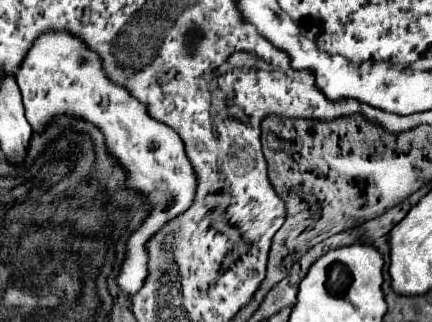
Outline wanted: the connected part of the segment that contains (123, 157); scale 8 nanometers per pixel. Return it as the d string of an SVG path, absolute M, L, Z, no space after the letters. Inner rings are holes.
M46 31L42 33L22 59L16 71L16 83L22 91L26 119L32 129L40 131L60 113L72 113L90 123L96 123L104 137L110 153L118 157L118 163L128 171L128 187L148 193L148 203L154 205L142 227L130 237L126 261L118 275L118 285L126 293L134 295L142 289L148 275L146 243L154 237L168 221L190 209L196 195L196 173L186 157L180 135L150 117L146 105L134 99L122 85L112 83L104 69L98 53L88 45L70 35L68 31Z

